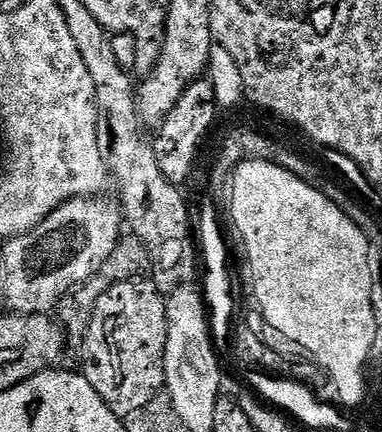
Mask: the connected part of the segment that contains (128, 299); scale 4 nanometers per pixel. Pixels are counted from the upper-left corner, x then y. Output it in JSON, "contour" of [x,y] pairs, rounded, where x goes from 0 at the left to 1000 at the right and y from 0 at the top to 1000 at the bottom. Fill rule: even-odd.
{"contour":[[[395,648],[304,653],[249,713],[236,769],[225,778],[223,810],[209,836],[223,838],[225,880],[259,907],[259,917],[309,961],[325,963],[374,944],[432,903],[432,808],[437,806],[435,683]]]}

